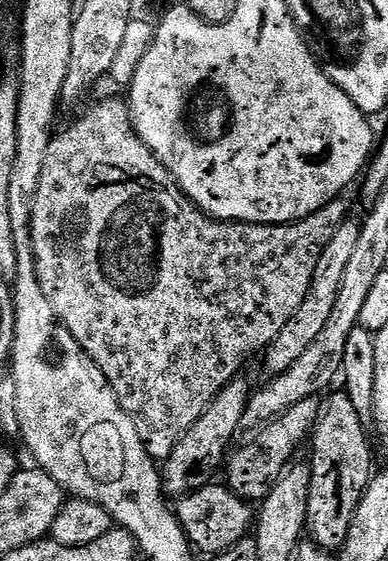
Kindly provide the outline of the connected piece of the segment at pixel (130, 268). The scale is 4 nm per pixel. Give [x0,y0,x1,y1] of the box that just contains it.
[30,98,347,460]

